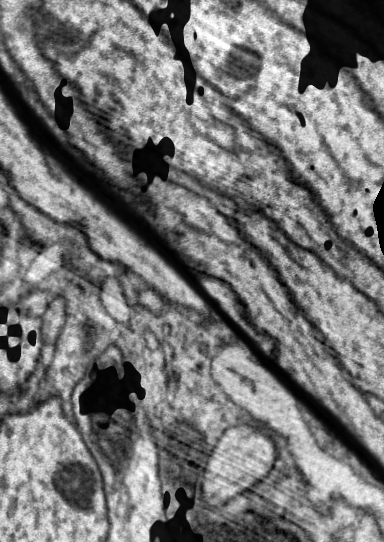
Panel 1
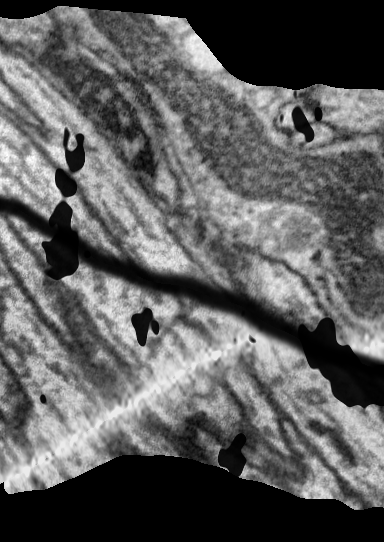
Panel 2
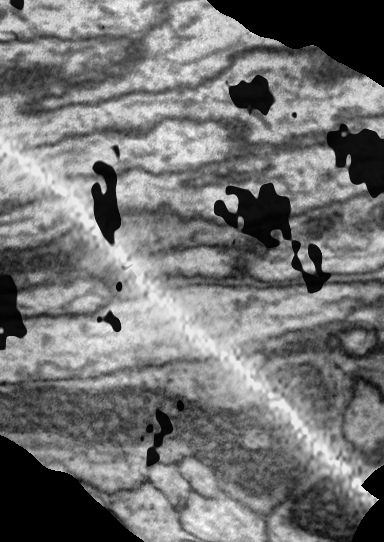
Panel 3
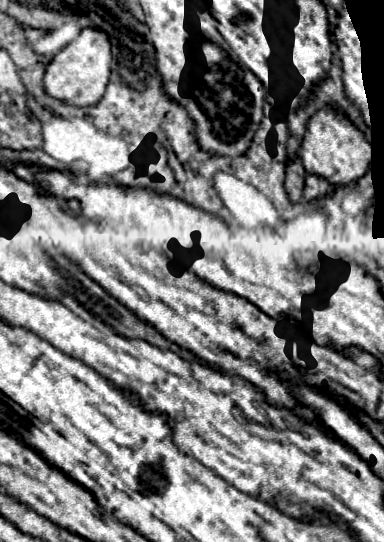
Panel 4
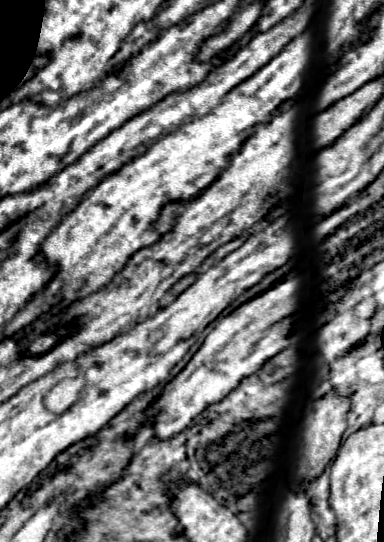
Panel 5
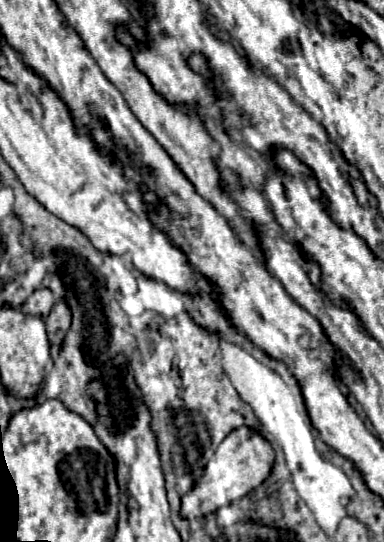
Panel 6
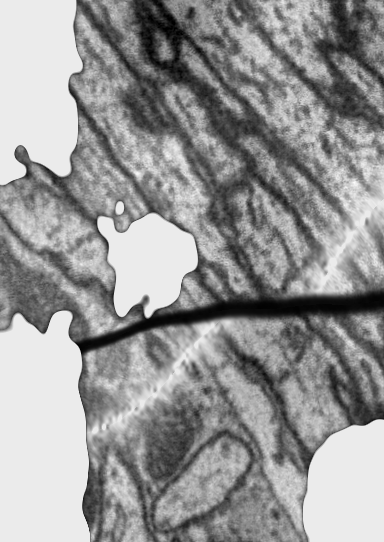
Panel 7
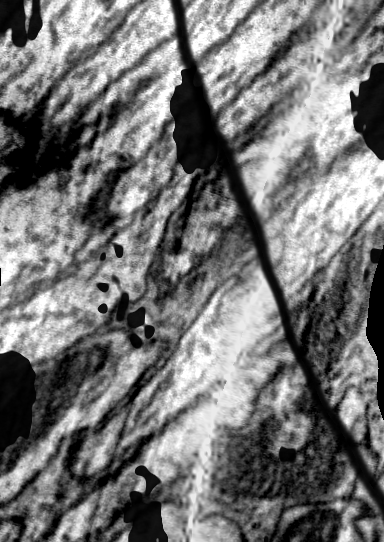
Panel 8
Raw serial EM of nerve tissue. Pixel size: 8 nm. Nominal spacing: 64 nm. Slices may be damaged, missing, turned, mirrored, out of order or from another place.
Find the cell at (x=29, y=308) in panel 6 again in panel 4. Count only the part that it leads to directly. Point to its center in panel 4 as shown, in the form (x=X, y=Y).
(x=314, y=186)

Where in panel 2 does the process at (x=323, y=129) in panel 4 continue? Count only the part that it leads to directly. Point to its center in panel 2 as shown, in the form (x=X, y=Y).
(x=354, y=105)

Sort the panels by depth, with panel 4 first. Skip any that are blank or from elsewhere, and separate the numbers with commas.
4, 1, 6, 7, 2, 5, 3, 8

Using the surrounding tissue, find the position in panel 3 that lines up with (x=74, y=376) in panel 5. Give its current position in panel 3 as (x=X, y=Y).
(x=333, y=219)

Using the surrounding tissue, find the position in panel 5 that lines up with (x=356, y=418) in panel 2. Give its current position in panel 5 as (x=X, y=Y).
(x=34, y=438)

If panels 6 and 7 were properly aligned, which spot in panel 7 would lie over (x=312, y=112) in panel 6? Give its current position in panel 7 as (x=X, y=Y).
(x=293, y=153)

